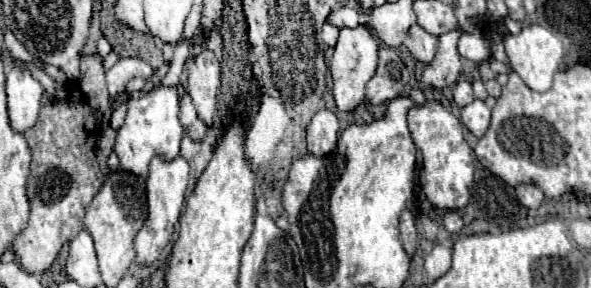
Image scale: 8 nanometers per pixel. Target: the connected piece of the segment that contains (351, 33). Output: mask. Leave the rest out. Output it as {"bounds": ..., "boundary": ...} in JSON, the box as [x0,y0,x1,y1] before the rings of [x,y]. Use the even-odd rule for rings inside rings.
{"bounds":[331,28,379,112],"boundary":[[[343,28],[331,58],[333,74],[333,96],[339,112],[353,112],[359,104],[365,102],[365,86],[377,70],[377,50],[379,40],[365,28]]]}

